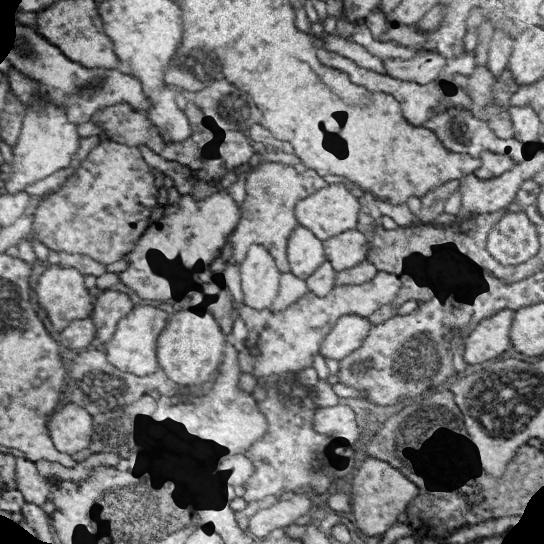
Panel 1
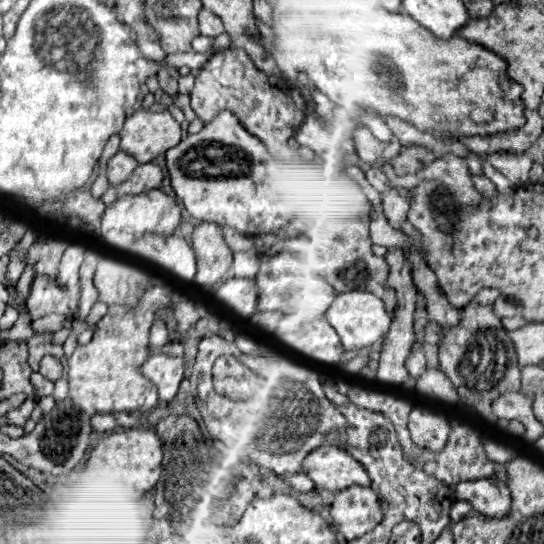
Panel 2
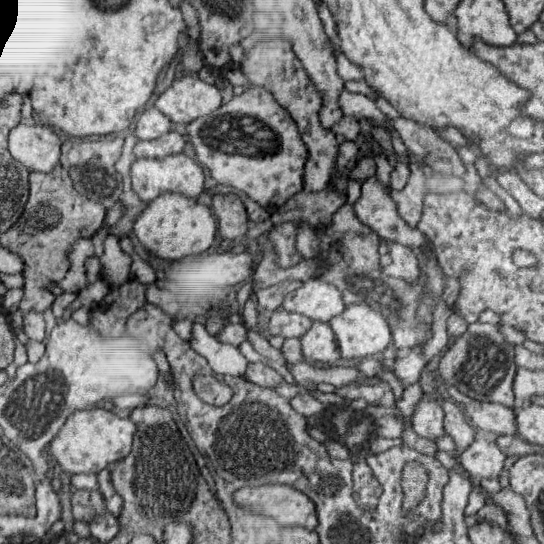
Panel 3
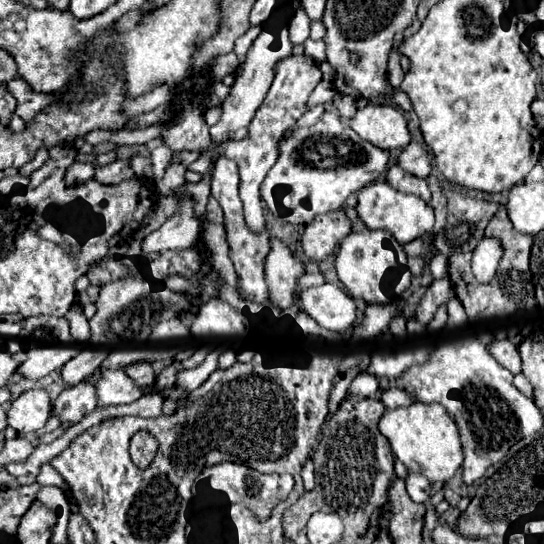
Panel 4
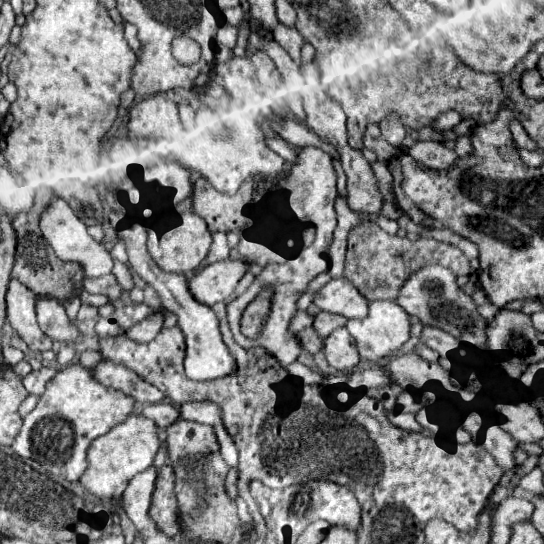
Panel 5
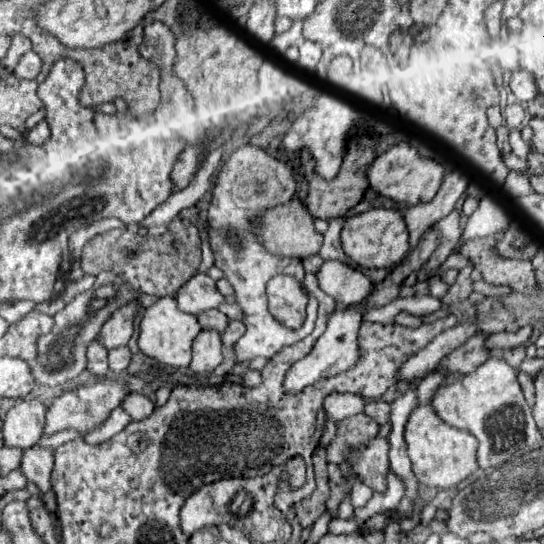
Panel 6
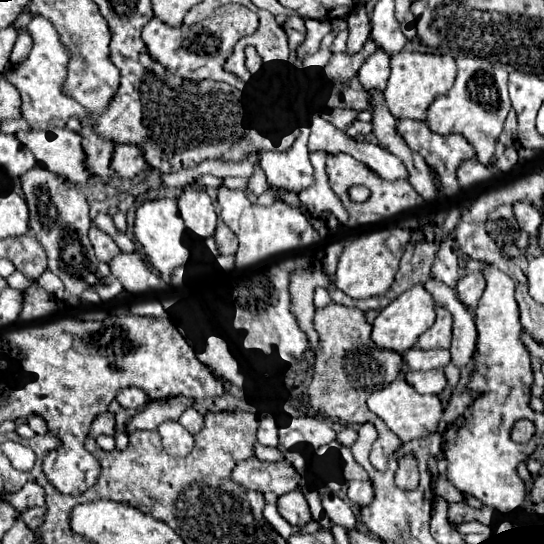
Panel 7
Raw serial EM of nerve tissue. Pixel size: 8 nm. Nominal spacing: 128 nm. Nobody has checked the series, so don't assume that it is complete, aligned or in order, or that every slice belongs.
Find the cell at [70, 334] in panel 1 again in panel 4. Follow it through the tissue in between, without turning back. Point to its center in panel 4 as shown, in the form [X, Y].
[414, 159]

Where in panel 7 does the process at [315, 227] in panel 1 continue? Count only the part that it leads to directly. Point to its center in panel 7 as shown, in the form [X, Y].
[159, 227]

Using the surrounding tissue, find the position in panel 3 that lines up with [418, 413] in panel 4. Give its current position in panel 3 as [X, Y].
[101, 413]

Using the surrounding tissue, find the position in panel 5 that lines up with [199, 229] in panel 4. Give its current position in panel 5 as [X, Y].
[351, 211]

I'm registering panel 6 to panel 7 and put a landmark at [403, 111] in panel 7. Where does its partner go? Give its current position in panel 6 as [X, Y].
[422, 422]

